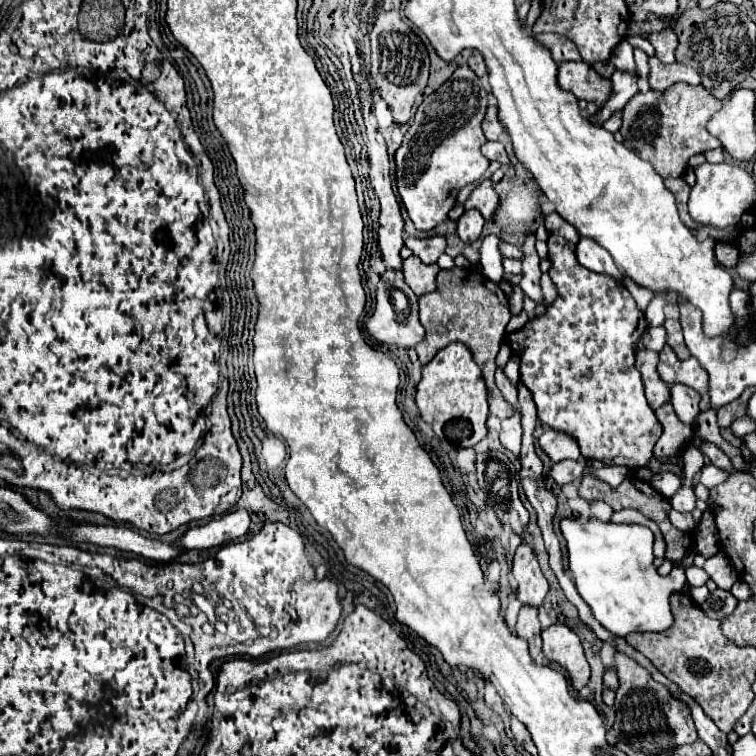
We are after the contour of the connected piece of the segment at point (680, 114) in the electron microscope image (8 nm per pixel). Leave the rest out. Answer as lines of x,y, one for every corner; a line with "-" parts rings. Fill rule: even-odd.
678,82
664,92
650,90
646,94
638,92
632,96
624,106
620,132
622,136
628,136
626,146
642,160
648,160
662,178
678,178
684,174
690,156
720,146
720,140
712,138
706,130
710,116
720,108
722,102
716,100
706,88

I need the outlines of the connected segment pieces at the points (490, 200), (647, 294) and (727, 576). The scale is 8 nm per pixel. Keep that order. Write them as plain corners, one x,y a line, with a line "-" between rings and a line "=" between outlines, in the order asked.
484,180
484,182
470,194
470,198
464,202
464,206
466,206
466,210
470,210
470,208
480,210
480,214
482,214
486,220
490,220
492,214
494,214
494,210
496,210
496,206
498,206
498,194
496,194
494,188
492,188
492,180
=
623,274
624,276
624,285
628,288
630,294
637,303
637,306
642,311
645,311
650,303
650,300
654,297
654,293
648,289
640,287
637,285
631,278
627,275
=
720,550
716,555
708,558
704,564
704,570
710,574
710,578
718,584
722,590
730,590
732,584
738,580
736,570
732,568
730,558

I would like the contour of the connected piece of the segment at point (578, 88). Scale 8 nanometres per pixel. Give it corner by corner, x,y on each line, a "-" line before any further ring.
564,62
558,68
560,88
572,92
578,100
596,102
598,110
608,100
612,88
610,78
600,76
592,66
584,62

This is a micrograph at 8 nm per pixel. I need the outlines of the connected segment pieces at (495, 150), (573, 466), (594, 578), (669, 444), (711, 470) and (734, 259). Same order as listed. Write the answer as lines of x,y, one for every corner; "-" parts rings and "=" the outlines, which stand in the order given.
486,142
486,144
482,146
482,154
484,154
488,160
498,160
500,164
510,164
502,142
=
562,460
562,462
552,464
550,476
562,486
562,484
568,484
568,482
580,478
582,472
584,472
584,462
582,460
=
564,518
560,522
562,534
568,542
568,562
574,574
576,588
582,600
592,608
596,620
616,636
626,636
630,632
664,632
674,622
670,612
670,596
672,592
680,592
684,588
684,570
676,568
670,576
660,576
654,566
654,534
650,528
640,524
614,524
588,520
586,524
580,520
=
666,404
666,406
658,408
656,418
662,424
664,432
662,432
660,440
656,442
654,456
656,458
676,458
686,446
690,446
694,428
688,426
688,424
682,424
678,420
678,416
674,414
672,404
=
704,466
702,468
702,474
700,474
700,482
706,486
706,488
714,488
716,484
724,482
730,474
726,470
720,470
716,466
=
718,242
716,248
714,248
714,252
716,252
716,258
718,258
718,262
720,262
722,266
734,268
734,266
738,264
738,258
740,258
738,248
734,248
734,246
730,246
730,244

